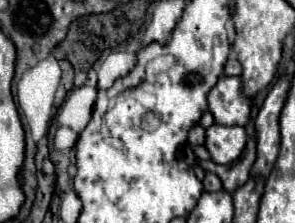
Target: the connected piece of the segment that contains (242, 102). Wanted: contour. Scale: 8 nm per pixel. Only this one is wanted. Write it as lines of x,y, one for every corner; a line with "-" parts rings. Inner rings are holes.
221,76
209,92
209,112
217,124
245,126
251,116
251,102
243,92
239,76

